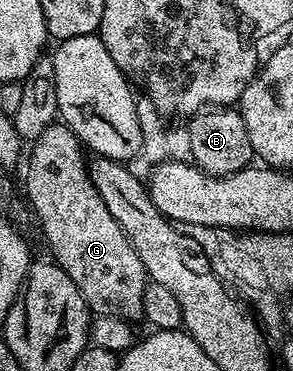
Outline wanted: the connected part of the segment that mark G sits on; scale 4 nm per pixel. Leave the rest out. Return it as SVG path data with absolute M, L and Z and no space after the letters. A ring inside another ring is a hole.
M53 124L46 128L46 132L42 132L42 136L35 138L31 146L32 155L28 158L28 202L40 221L40 228L52 249L51 257L56 265L61 266L70 280L74 280L93 315L123 318L131 324L136 322L135 318L143 319L142 296L146 285L144 265L142 260L138 260L138 252L134 252L118 220L114 220L106 204L102 204L102 196L98 196L98 188L94 188L88 175L88 162L84 158L86 150L80 139L70 127Z

